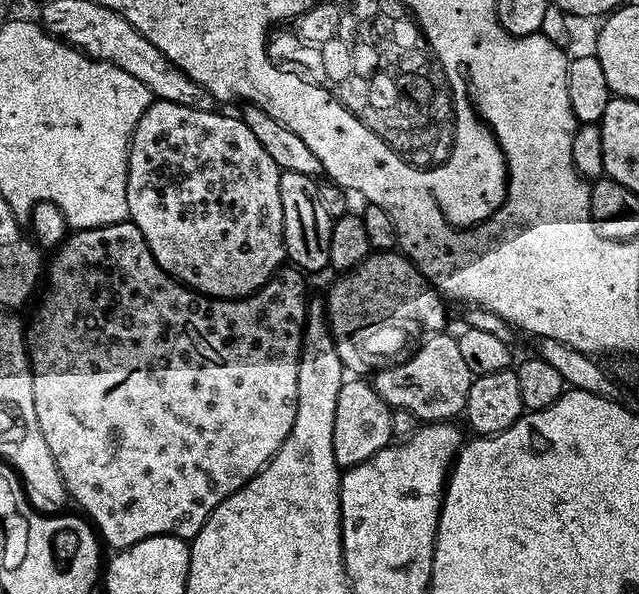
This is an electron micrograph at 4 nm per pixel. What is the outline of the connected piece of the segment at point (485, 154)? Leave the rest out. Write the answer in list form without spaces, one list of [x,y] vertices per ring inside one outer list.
[[[464,95],[455,103],[461,114],[461,133],[457,135],[455,155],[448,166],[442,166],[430,177],[428,186],[448,222],[467,229],[491,219],[504,203],[508,191],[508,164],[491,128],[480,118],[472,103],[464,103]]]

